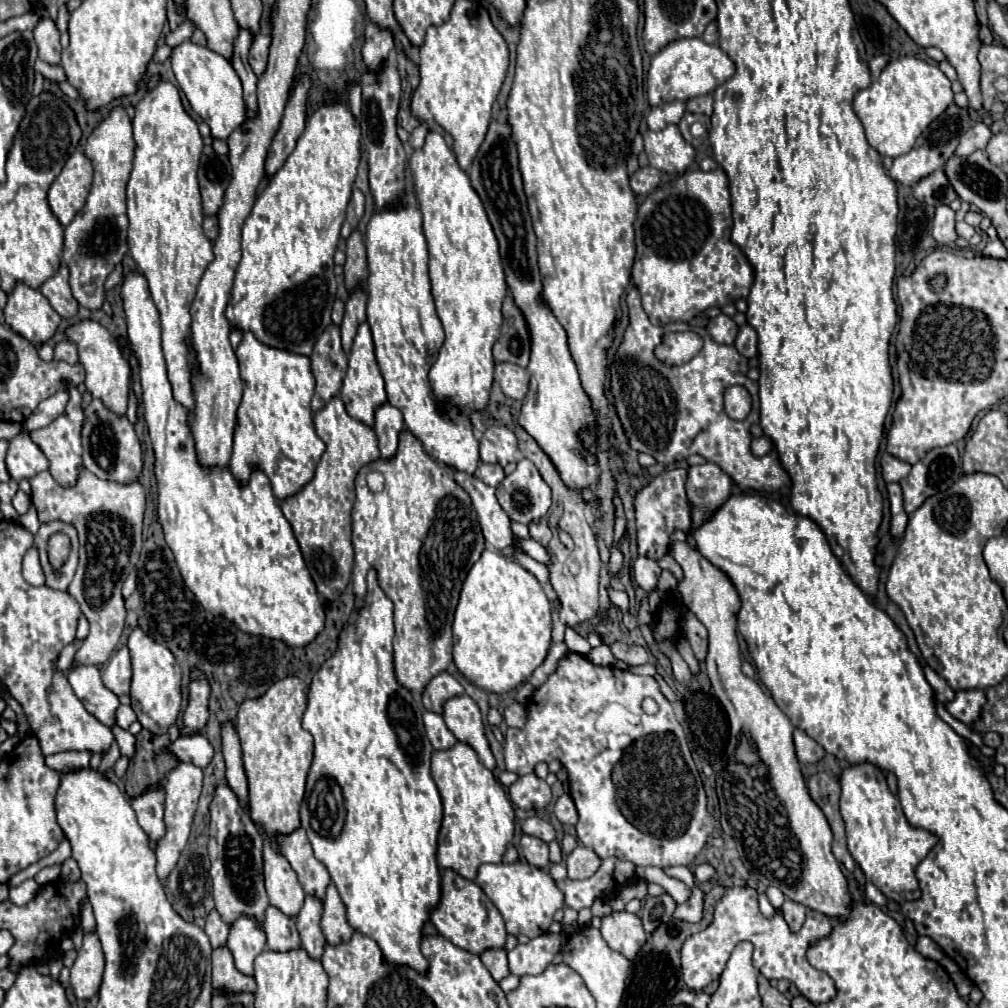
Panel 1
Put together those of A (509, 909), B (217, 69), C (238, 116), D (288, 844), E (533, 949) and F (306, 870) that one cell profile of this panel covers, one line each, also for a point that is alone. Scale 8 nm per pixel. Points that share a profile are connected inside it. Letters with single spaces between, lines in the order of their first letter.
A
B C
D F
E

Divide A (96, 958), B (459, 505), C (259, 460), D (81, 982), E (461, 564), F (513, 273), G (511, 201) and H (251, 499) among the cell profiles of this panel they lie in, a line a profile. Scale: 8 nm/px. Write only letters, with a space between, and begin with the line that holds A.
A D
B E
C
F G
H

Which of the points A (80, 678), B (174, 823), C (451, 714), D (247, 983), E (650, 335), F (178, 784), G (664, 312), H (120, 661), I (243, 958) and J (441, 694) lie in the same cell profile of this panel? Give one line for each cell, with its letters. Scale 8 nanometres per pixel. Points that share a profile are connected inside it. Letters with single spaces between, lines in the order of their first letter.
A
B F
C
D
E
G
H
I
J

